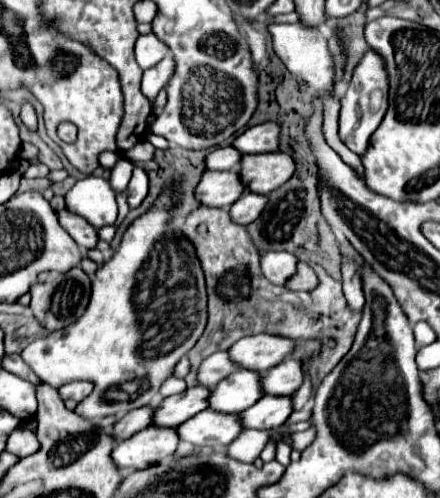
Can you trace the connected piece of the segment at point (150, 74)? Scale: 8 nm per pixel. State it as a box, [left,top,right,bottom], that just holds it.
[143,56,175,114]

